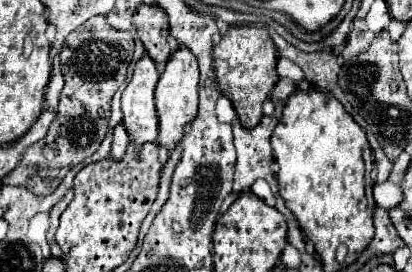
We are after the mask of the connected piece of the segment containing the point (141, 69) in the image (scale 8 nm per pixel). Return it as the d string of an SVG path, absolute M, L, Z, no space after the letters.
M143 55L135 63L133 77L123 91L121 109L123 109L123 125L129 137L141 145L147 141L155 141L159 135L159 119L153 103L153 91L159 79L159 71L155 61L149 55Z

